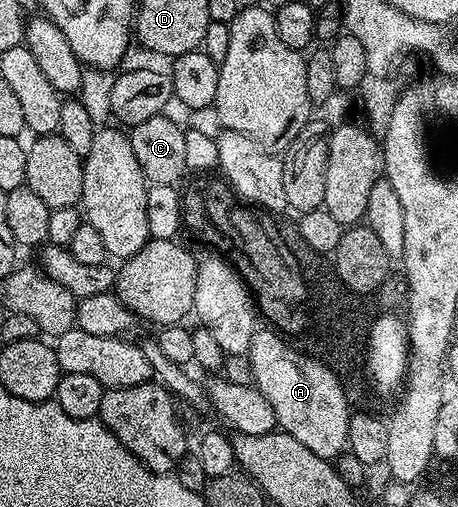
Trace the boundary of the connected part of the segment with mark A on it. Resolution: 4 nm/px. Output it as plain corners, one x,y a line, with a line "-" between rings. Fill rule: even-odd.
258,330
252,335
252,341
247,350
249,366
252,368
254,387
259,390
270,402
274,410
274,418
277,425
283,431
290,433
302,442
303,446
318,454
329,462
335,461
348,447
348,396
340,385
340,380
335,371
328,365
312,359
310,356
293,356
282,338
278,338
272,330

